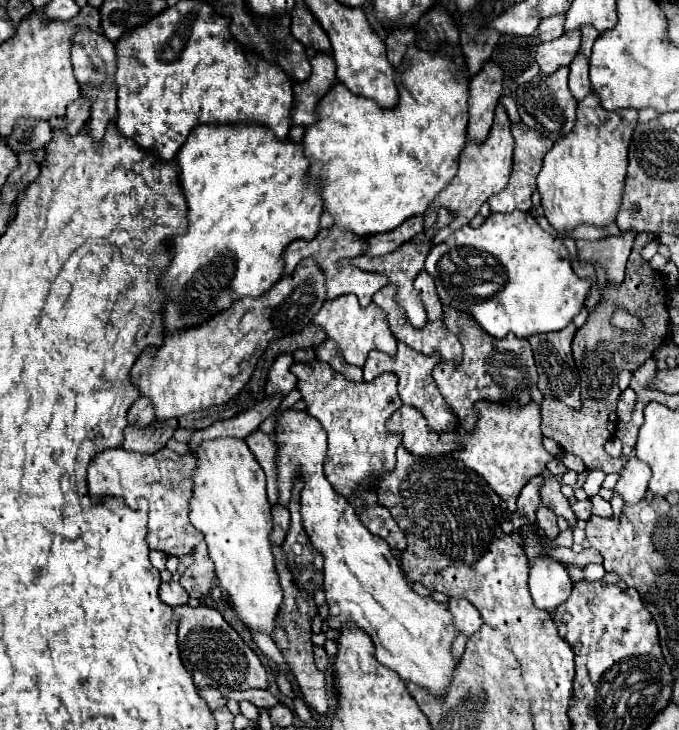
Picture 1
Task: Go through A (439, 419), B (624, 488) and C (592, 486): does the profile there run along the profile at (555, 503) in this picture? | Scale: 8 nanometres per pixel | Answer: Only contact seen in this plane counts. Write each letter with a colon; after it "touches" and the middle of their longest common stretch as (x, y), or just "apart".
A: apart
B: apart
C: apart

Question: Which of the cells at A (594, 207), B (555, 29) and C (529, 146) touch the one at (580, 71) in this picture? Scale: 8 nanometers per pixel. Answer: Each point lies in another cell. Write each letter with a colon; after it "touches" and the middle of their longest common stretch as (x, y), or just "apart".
A: touches (584, 96)
B: apart
C: apart

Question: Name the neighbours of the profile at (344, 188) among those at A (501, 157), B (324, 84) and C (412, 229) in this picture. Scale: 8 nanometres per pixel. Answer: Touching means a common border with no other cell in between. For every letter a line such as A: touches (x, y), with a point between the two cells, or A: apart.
A: touches (453, 177)
B: touches (317, 105)
C: touches (395, 227)

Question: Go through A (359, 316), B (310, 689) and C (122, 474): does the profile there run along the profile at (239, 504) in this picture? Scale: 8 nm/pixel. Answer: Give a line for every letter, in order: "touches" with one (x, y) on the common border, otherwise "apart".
A: apart
B: touches (279, 586)
C: touches (190, 497)

